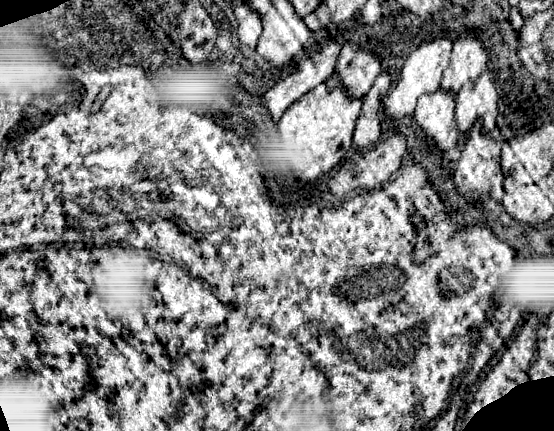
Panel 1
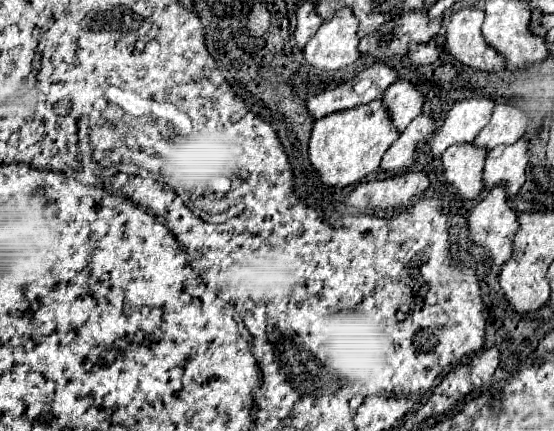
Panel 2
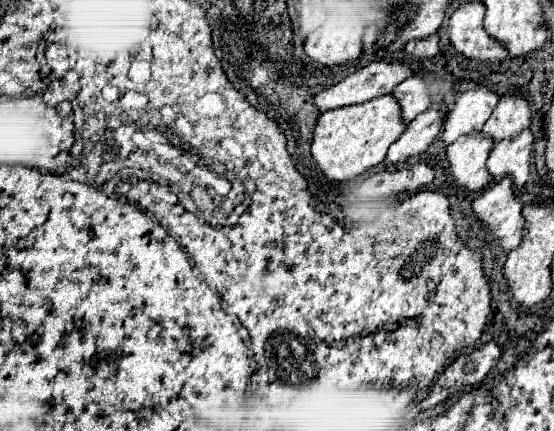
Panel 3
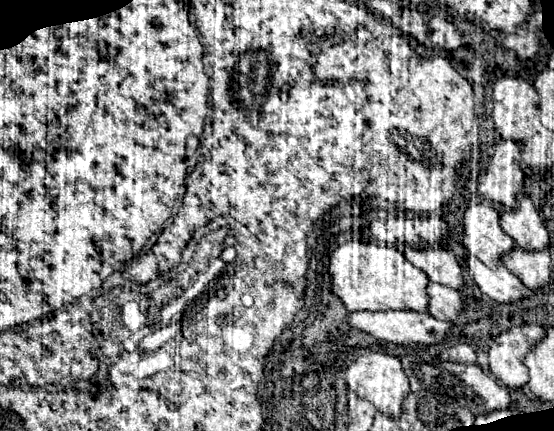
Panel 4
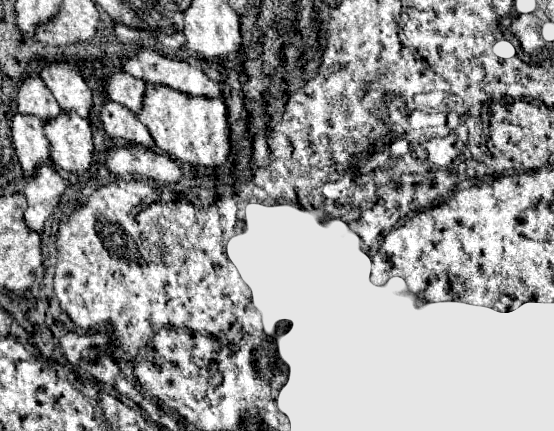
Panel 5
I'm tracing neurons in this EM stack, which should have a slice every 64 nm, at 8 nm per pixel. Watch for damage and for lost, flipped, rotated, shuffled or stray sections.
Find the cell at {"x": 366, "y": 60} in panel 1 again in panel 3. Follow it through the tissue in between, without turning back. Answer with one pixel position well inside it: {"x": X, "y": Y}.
{"x": 413, "y": 97}

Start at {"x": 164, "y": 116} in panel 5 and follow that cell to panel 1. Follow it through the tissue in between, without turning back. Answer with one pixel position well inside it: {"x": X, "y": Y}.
{"x": 316, "y": 133}

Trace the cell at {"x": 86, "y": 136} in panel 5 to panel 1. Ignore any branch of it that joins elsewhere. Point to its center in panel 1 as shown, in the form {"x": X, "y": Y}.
{"x": 434, "y": 112}

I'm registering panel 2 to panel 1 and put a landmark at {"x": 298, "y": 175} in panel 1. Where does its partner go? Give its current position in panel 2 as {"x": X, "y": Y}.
{"x": 314, "y": 186}

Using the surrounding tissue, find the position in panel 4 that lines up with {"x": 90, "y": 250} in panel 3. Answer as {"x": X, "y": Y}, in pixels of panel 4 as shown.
{"x": 86, "y": 224}

